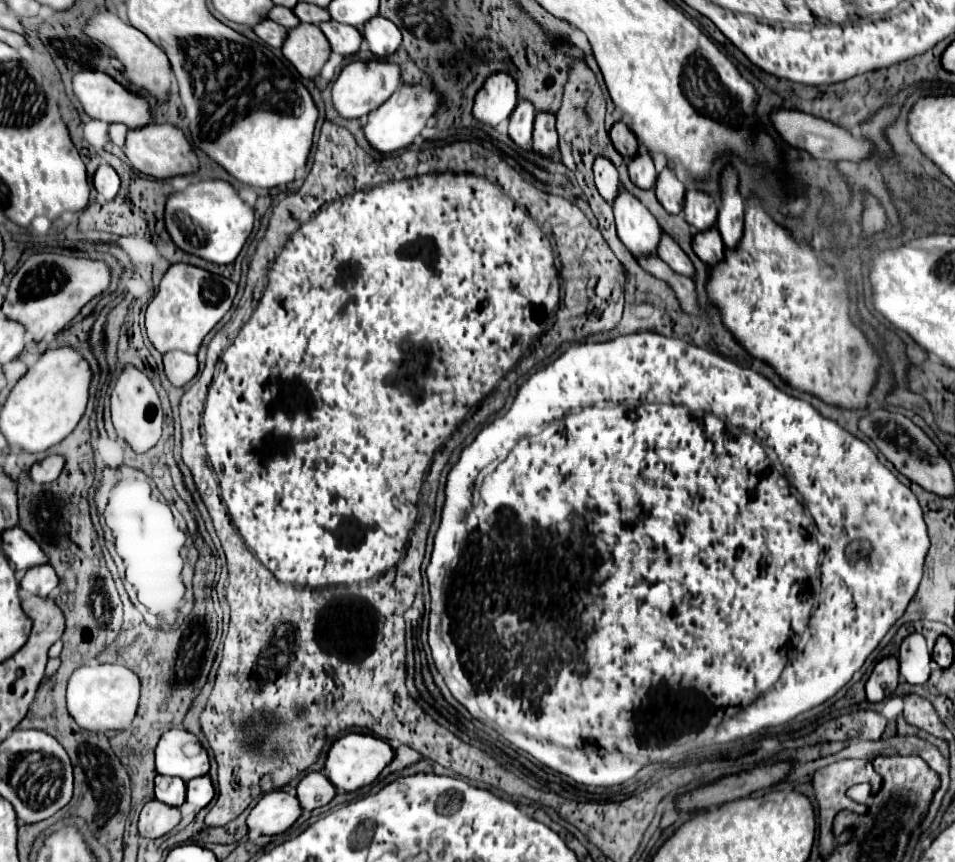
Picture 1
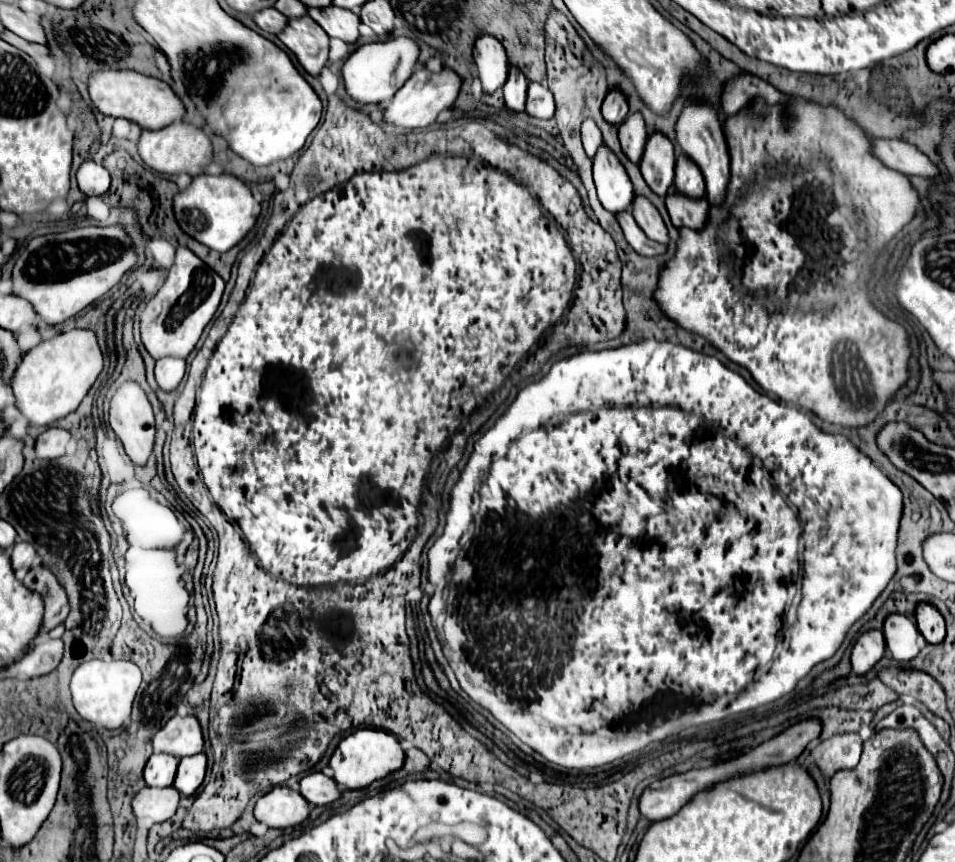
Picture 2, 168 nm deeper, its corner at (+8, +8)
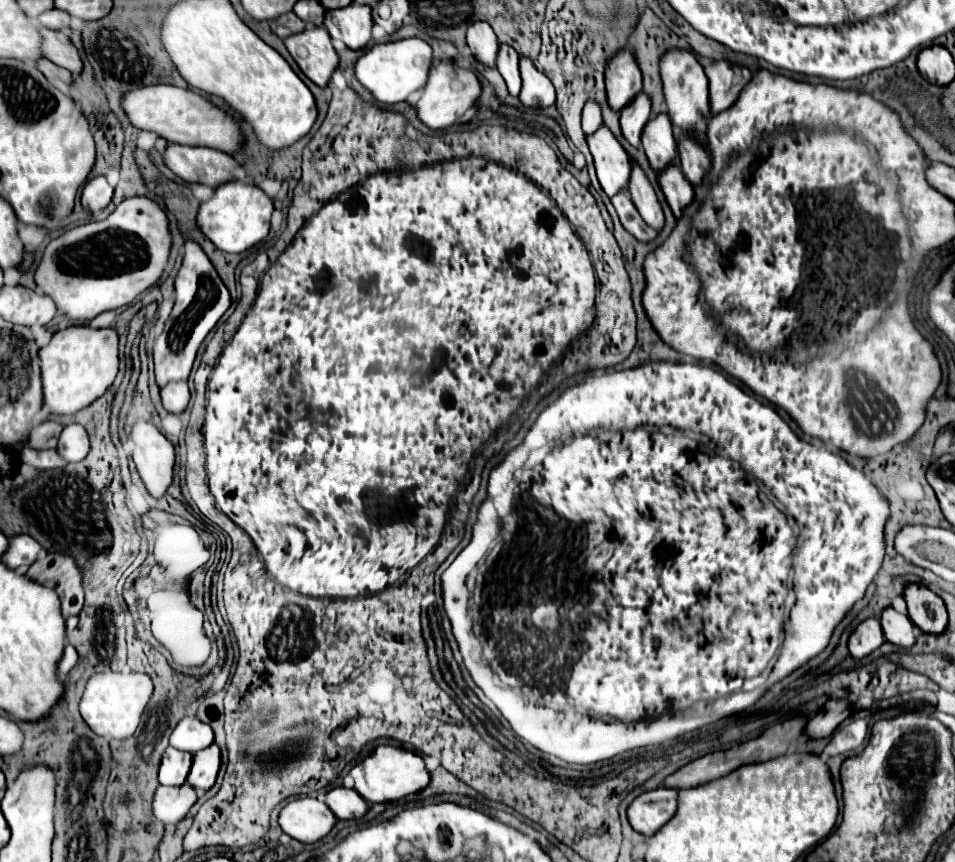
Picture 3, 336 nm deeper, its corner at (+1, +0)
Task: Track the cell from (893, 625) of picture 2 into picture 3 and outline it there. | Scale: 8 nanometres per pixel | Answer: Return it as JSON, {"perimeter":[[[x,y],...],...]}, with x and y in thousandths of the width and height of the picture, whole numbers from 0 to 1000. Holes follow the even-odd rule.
{"perimeter":[[[928,704],[921,713],[921,725],[924,725],[924,732],[926,732],[926,739],[945,751],[945,753],[951,753],[957,748],[959,744],[959,727],[955,725],[955,720],[940,711],[936,704]]]}

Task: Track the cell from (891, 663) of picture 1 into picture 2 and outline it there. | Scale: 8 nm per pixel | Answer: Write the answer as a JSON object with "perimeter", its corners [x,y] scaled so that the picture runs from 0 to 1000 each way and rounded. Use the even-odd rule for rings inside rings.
{"perimeter":[[[910,732],[902,737],[891,758],[891,771],[897,783],[910,781],[927,760],[927,739],[923,732]]]}

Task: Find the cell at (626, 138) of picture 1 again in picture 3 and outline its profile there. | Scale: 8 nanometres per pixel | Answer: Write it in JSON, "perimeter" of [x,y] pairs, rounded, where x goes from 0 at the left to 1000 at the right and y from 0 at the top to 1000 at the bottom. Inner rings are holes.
{"perimeter":[[[660,55],[649,57],[635,71],[635,108],[643,129],[658,122],[672,106],[672,87]]]}

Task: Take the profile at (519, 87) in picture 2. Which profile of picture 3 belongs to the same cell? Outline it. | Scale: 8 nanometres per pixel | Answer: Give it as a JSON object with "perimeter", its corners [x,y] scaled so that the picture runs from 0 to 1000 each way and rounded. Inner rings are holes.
{"perimeter":[[[524,50],[519,64],[519,80],[528,89],[532,106],[540,113],[545,108],[545,82],[542,82],[542,61],[532,52]]]}

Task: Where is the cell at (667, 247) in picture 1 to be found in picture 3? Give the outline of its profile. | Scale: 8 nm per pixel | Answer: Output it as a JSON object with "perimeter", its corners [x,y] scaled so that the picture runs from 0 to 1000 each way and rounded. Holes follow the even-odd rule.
{"perimeter":[[[662,187],[662,201],[660,201],[660,210],[658,210],[658,222],[662,226],[662,233],[666,238],[666,242],[670,245],[672,254],[683,261],[687,268],[693,266],[695,261],[695,247],[693,247],[693,240],[687,231],[687,224],[685,224],[685,217],[681,215],[674,196]]]}

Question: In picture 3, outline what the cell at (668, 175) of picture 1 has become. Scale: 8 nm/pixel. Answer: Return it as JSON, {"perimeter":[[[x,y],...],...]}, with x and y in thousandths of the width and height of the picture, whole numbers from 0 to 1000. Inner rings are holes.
{"perimeter":[[[689,131],[687,136],[679,138],[679,145],[672,152],[672,168],[683,196],[687,198],[695,196],[708,184],[708,161],[697,131]]]}

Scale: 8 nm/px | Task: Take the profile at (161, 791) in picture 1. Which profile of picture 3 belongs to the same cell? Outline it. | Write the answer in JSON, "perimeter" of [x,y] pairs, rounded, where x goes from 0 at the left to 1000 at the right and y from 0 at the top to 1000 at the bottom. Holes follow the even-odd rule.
{"perimeter":[[[176,867],[172,878],[170,878],[170,887],[168,887],[168,908],[170,911],[191,911],[199,897],[199,887],[201,887],[201,876],[182,867]]]}

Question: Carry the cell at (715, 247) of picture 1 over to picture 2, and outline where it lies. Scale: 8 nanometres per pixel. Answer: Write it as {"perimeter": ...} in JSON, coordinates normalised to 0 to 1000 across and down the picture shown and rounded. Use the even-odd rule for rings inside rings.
{"perimeter":[[[703,224],[696,231],[698,245],[703,249],[703,259],[713,266],[726,266],[726,268],[734,268],[740,261],[742,254],[742,235],[740,231],[734,233],[721,233],[721,229],[709,229],[709,224]]]}

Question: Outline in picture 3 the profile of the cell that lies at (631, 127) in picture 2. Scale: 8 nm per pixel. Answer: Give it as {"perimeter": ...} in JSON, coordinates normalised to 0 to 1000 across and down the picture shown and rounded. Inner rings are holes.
{"perimeter":[[[670,106],[666,115],[662,115],[662,119],[649,126],[651,154],[664,171],[670,171],[670,157],[679,138],[681,138],[681,115],[674,106]]]}

